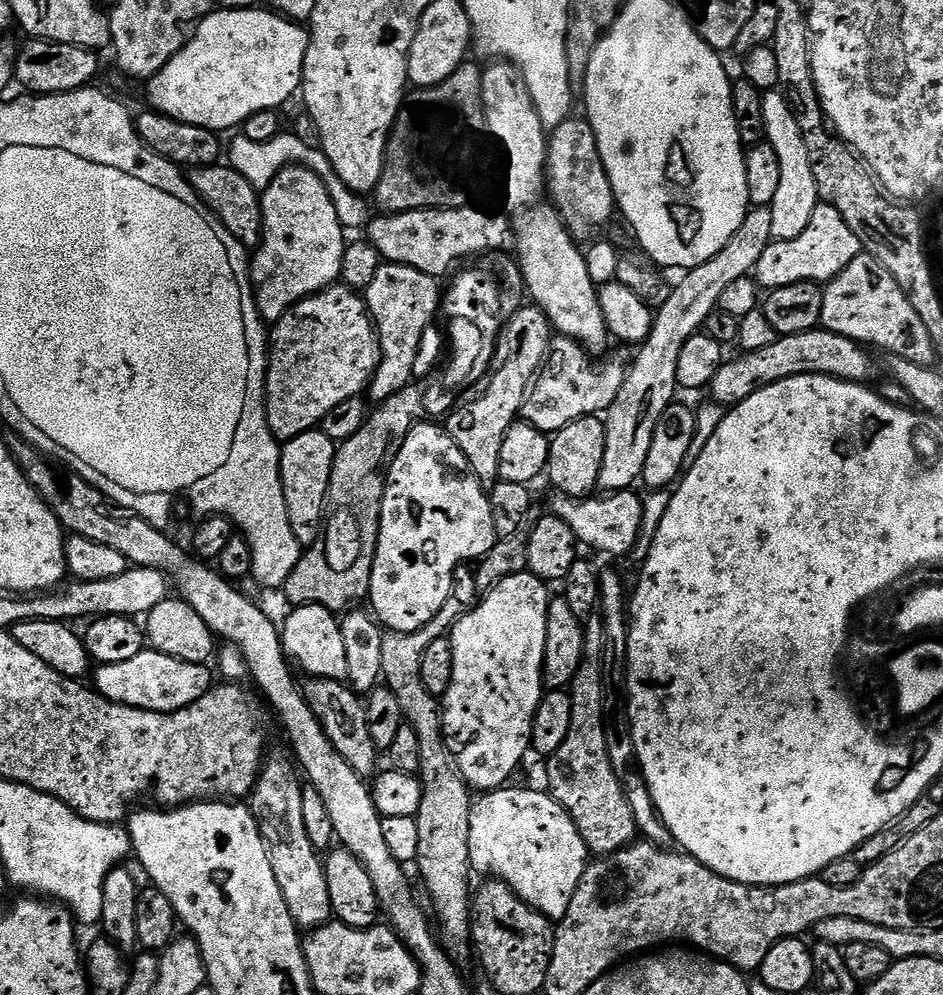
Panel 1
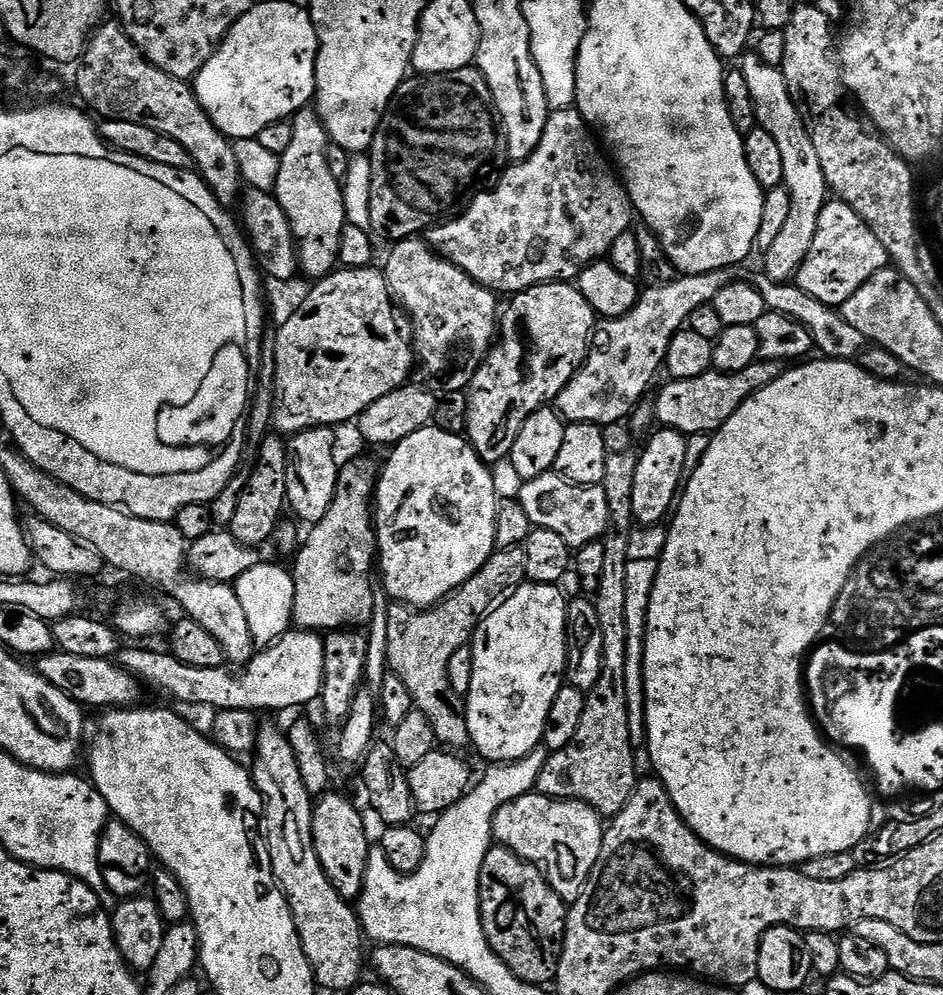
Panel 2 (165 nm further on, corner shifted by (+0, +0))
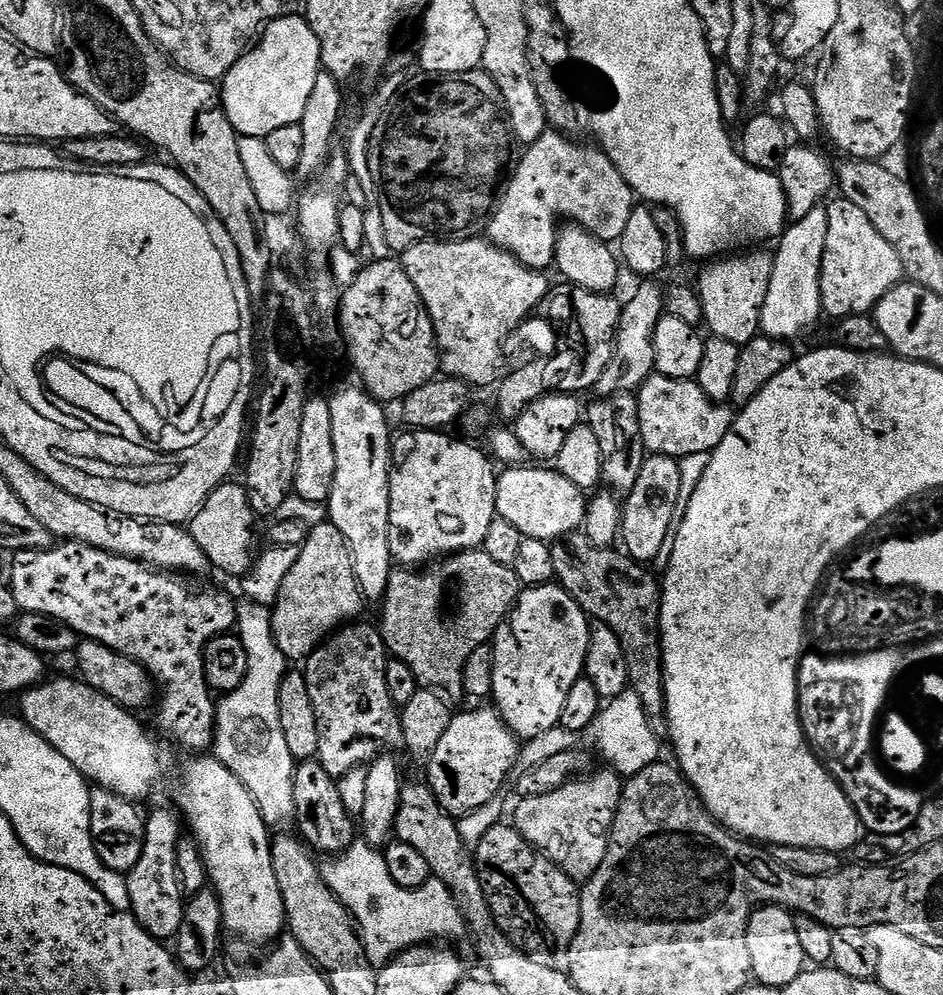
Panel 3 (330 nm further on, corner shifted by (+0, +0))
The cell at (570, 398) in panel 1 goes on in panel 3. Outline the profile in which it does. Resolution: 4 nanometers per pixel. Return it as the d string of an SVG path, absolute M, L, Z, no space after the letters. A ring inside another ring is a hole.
M644 282L632 296L629 304L620 310L620 329L616 331L616 349L610 358L610 366L602 370L602 378L594 386L597 397L613 396L619 392L635 393L656 372L654 362L654 330L661 316L665 315L665 293L656 282Z

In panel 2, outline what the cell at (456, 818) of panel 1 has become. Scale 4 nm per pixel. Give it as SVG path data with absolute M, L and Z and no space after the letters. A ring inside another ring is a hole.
M523 547L502 548L465 584L458 586L446 599L431 608L412 608L409 604L389 603L386 618L386 654L391 672L398 674L410 689L412 707L426 714L434 726L437 745L448 750L464 750L471 745L466 726L464 700L450 686L450 657L460 648L469 647L476 627L490 609L496 608L526 580L526 554Z

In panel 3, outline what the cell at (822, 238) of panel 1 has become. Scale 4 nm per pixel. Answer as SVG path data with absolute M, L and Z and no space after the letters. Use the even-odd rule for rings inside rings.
M843 198L834 200L826 208L826 254L820 275L822 312L825 317L835 318L868 314L889 290L905 279L903 264L897 251L882 238L861 207Z

